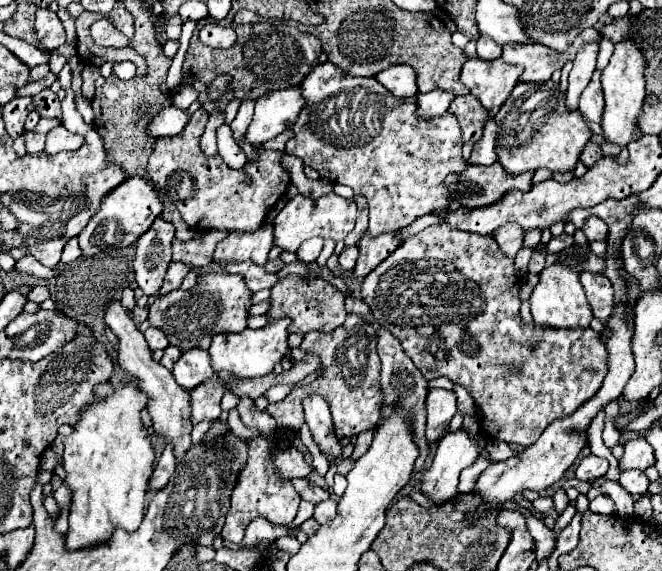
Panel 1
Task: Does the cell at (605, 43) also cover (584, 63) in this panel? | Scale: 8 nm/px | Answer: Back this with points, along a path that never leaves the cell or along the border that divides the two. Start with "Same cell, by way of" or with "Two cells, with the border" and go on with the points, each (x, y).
Two cells, with the border (596, 70), (596, 59), (599, 51), (598, 43)

